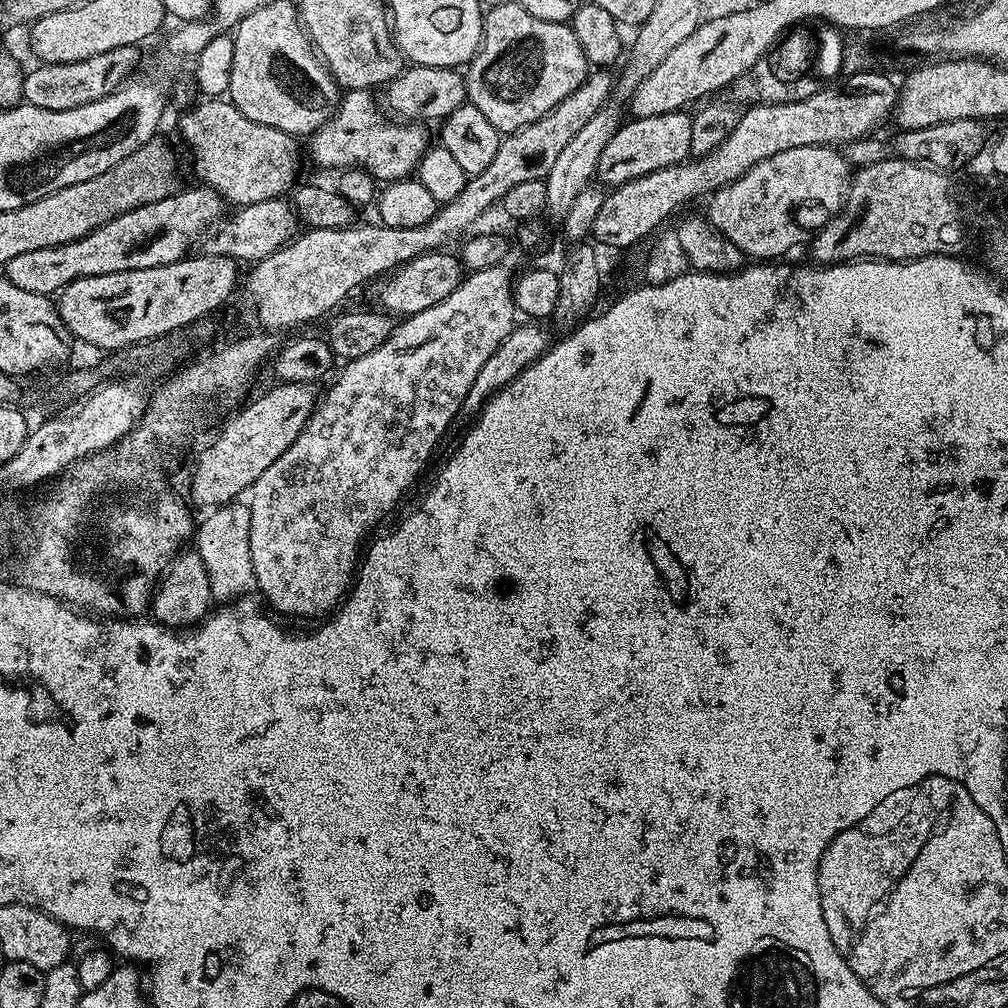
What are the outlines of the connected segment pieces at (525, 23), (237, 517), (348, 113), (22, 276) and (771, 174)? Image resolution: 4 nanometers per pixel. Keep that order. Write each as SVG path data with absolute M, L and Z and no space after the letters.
M518 2L512 4L496 4L484 14L484 33L480 45L471 60L463 69L464 91L467 103L477 107L489 119L500 134L517 132L527 124L538 122L562 98L566 98L580 83L587 78L590 65L582 54L582 46L578 46L578 38L574 38L571 23L550 22L542 18L534 18L530 10L526 10Z
M233 502L213 509L194 534L194 548L203 560L211 597L218 602L230 602L249 595L256 588L250 554L250 512L245 503Z
M349 88L343 93L343 95L341 95L340 103L336 105L336 111L333 112L331 118L325 122L325 124L323 124L323 126L321 126L317 132L311 133L310 139L307 141L307 143L309 142L308 148L310 151L312 151L312 160L320 168L336 168L335 170L363 170L368 172L372 176L373 180L377 182L407 180L413 175L413 173L417 171L420 160L423 158L424 153L427 152L430 147L430 141L428 141L428 132L426 129L424 129L427 127L425 127L425 125L420 122L393 122L391 119L388 119L389 121L383 120L383 118L380 117L379 110L376 109L376 100L372 96L375 95L373 95L373 93L367 88Z
M207 186L195 187L185 192L173 191L171 196L158 202L143 204L126 214L118 214L118 218L98 226L98 230L86 234L86 238L78 238L62 246L46 246L42 250L18 254L18 258L10 258L10 262L3 265L3 275L22 290L51 297L83 276L118 274L122 270L146 270L185 259L195 249L192 247L196 243L197 247L205 239L209 229L226 212L224 197Z
M815 144L814 146L798 146L797 148L791 148L790 150L782 150L782 154L774 154L770 158L766 158L762 162L758 162L745 174L745 176L740 176L737 180L732 181L731 184L728 184L724 188L718 189L711 199L707 201L707 204L709 204L708 212L706 211L706 219L708 223L716 229L716 231L723 234L730 242L734 242L734 246L738 246L738 250L742 250L745 257L755 258L760 262L772 262L777 258L780 258L776 256L786 255L791 248L796 248L799 246L799 244L807 245L809 243L810 232L807 232L807 230L800 225L800 220L798 217L796 217L796 215L798 215L799 212L801 212L801 214L804 216L810 215L812 212L811 204L821 204L821 206L828 211L828 214L835 214L839 212L846 199L849 183L850 165L835 147Z

